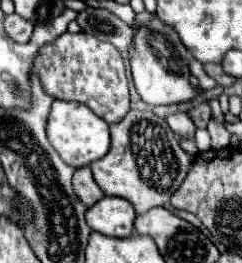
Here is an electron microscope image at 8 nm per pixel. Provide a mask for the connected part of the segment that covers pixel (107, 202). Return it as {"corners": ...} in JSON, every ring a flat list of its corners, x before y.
{"corners":[[102,197,86,211,88,225,108,237,130,237,134,231,136,211,122,197]]}

